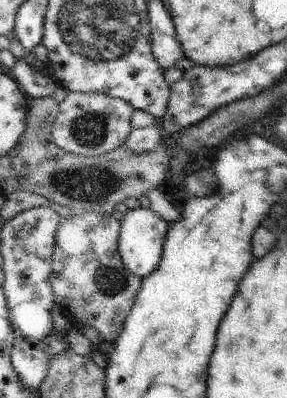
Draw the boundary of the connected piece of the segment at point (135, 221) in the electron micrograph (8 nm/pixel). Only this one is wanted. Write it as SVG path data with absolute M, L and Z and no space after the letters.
M139 206L134 209L121 209L121 232L119 233L119 254L125 268L141 280L152 275L160 265L163 256L163 245L171 222L164 220L151 208Z

